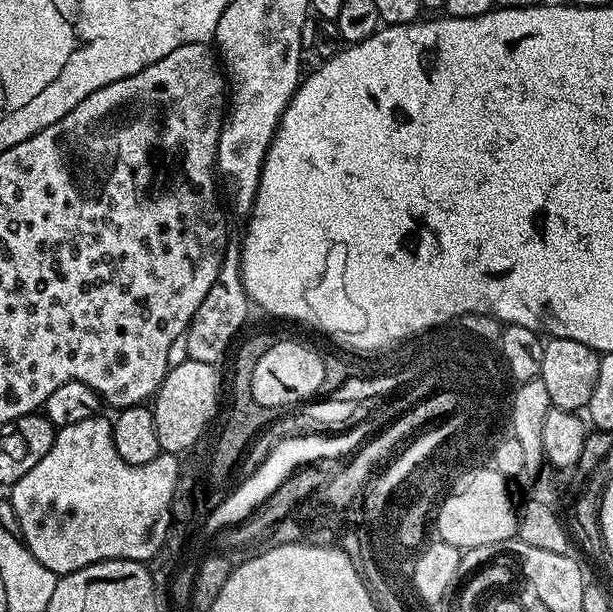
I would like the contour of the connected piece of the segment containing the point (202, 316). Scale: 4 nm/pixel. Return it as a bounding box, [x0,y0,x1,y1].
[184,235,250,364]

